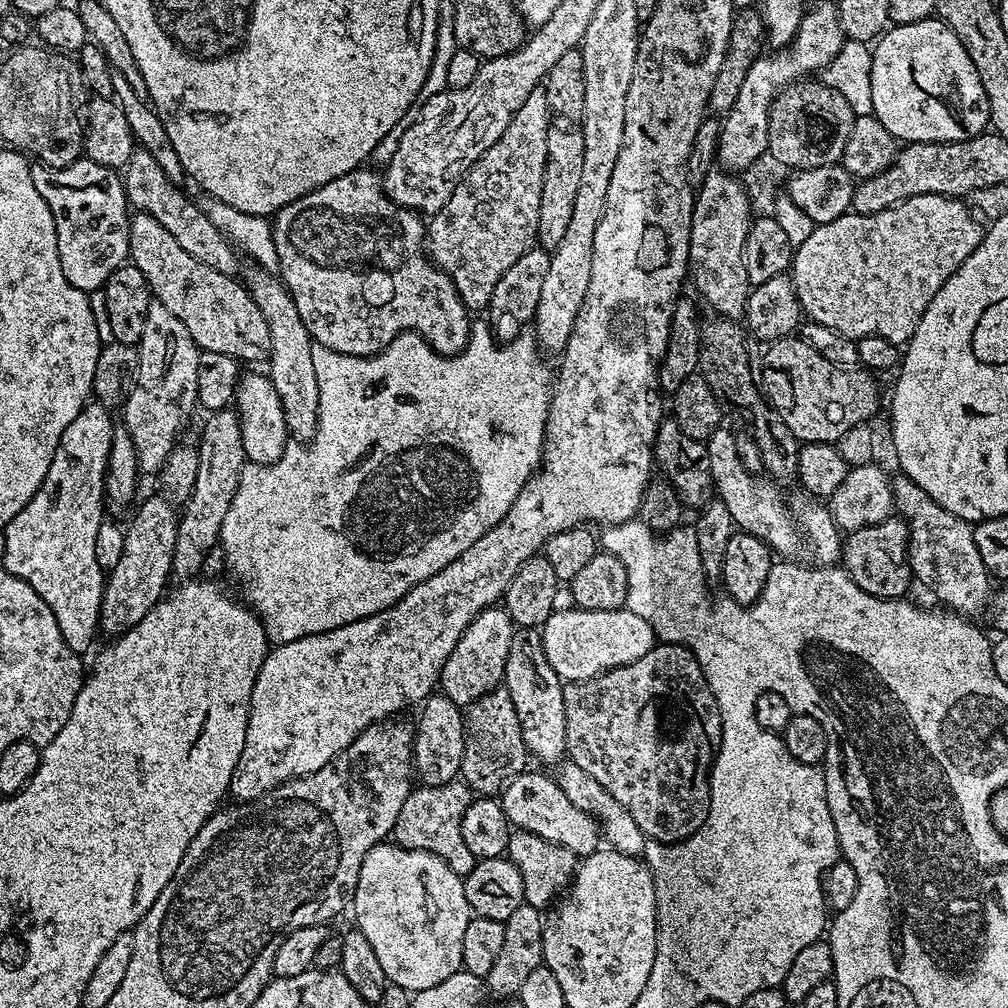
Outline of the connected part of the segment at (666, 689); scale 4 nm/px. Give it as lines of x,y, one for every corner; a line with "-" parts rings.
657,643
638,662
623,664
617,668
611,668
608,672
601,672
593,680
577,680
564,684
564,701
566,702
566,753
571,763
582,766
590,778
595,778
612,797
614,802
622,802
638,822
638,826
650,840
657,840
663,844
678,844
682,840
689,840
696,835
696,831
706,822
708,807
711,804
711,782
709,772
712,769
713,760
716,757
717,748
720,745
720,715
718,714
718,702
708,685
705,669
700,667
694,653
685,648
683,644

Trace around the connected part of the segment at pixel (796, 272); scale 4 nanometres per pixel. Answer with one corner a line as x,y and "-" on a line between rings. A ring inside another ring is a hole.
918,194
914,198
903,200
892,208
882,210
878,214
870,214
869,216
845,214
834,218
834,222
817,224
813,227
810,238
806,238
806,242
802,242
795,249
790,269
794,290
798,294
801,313
811,323
826,326
830,330
834,330
843,336
849,336
850,339
855,341
862,339
864,336
881,336
889,340
891,344
897,346
907,345
922,318
922,314
926,310
926,306
930,306
934,294
938,294
938,290
942,290
946,278
950,278
956,273
958,266
962,266
962,262
966,262
966,258
970,258
970,254
974,254
974,250
983,240
984,234
985,229
982,227
981,221
977,219
972,209
968,207
963,199
954,196
943,196
942,194

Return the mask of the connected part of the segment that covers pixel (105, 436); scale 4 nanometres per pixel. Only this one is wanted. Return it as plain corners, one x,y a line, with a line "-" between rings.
89,402
66,426
62,438
58,442
58,450
54,450
54,462
50,462
50,470
42,482
42,486
30,498
30,502
2,530
6,538
6,554
2,557
2,566
10,574
22,578
40,595
54,610
54,618
58,618
58,630
62,630
62,638
66,638
66,646
77,654
95,642
100,626
100,603
104,593
105,573
98,566
98,558
94,554
94,538
98,538
98,526
105,523
104,516
104,472
107,470
107,456
110,454
111,438
114,429
113,413
99,402

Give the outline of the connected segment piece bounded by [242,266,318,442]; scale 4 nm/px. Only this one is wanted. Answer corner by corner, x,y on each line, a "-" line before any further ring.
259,266
251,267
243,269
242,283
254,302
258,302
258,310
262,310
266,326
270,326
272,350
266,361
266,375
281,398
289,437
296,442
307,442
318,426
318,374
314,374
314,358
310,354
314,341
279,275

